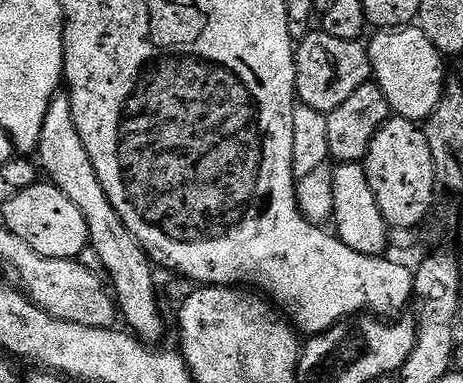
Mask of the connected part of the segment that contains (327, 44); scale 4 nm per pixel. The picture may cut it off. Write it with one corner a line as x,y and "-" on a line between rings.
320,29
310,30
295,47
297,61
297,99
311,109
324,113
339,109
359,85
373,79
369,49
361,41
339,41

